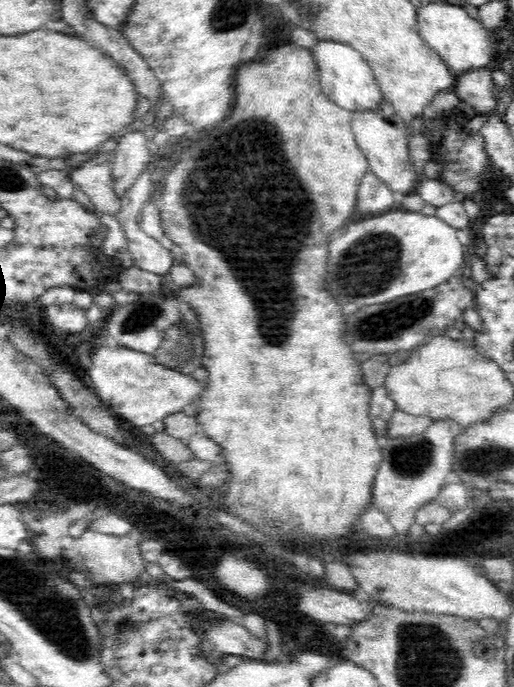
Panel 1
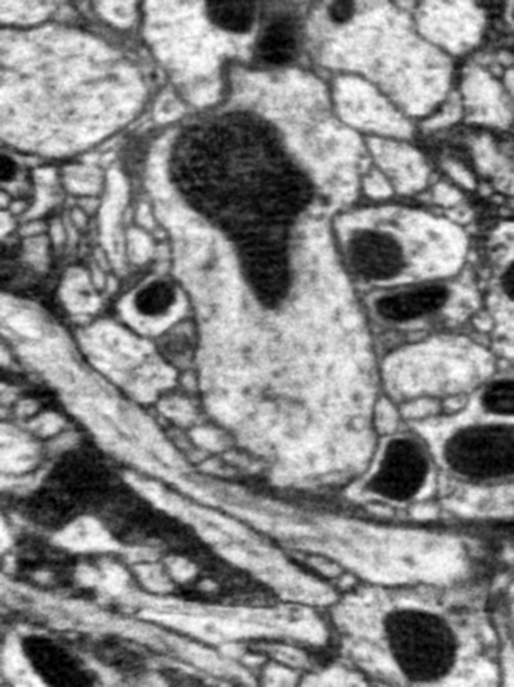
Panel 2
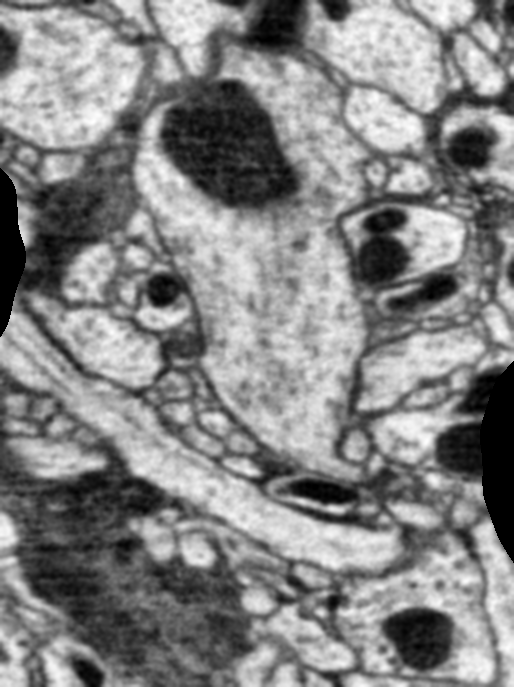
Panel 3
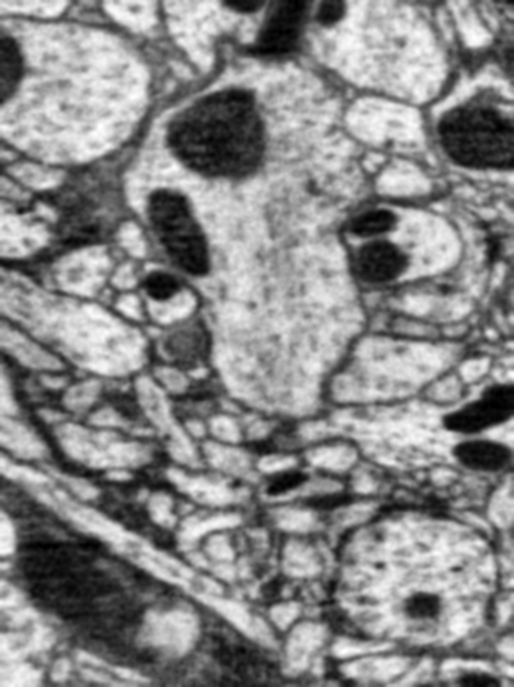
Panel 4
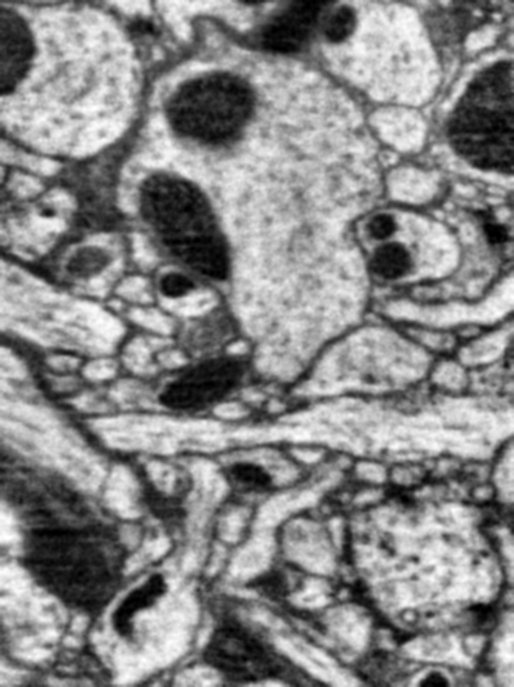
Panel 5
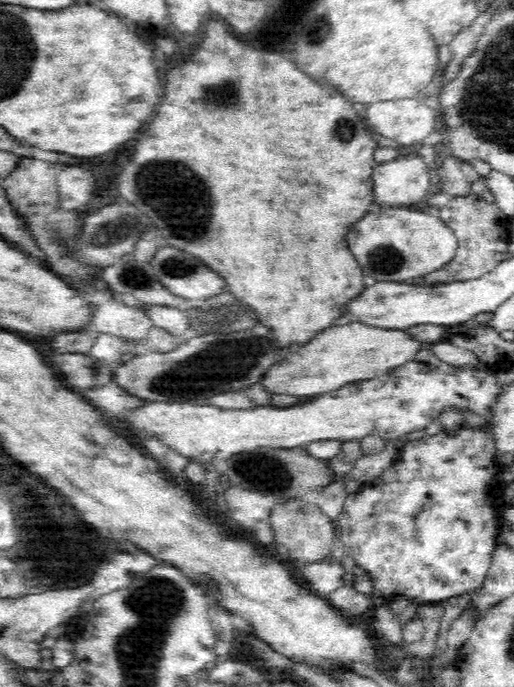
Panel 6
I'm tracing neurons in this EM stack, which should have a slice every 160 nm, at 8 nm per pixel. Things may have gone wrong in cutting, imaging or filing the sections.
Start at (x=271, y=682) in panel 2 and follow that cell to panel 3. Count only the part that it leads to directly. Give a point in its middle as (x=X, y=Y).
(x=288, y=680)

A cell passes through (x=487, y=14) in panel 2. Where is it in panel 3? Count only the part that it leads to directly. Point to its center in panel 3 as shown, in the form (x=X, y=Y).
(x=445, y=0)

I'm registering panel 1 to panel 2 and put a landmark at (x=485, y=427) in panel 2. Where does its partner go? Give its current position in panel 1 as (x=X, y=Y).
(x=487, y=433)

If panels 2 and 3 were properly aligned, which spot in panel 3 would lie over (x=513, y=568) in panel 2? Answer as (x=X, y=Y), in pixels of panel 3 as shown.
(x=512, y=568)

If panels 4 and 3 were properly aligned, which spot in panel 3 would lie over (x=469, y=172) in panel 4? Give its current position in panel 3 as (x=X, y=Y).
(x=470, y=174)

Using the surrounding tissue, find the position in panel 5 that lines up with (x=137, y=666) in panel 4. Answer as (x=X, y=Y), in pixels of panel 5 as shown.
(x=128, y=659)

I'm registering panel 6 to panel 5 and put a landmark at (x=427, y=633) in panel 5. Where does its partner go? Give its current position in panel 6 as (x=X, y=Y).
(x=413, y=633)

